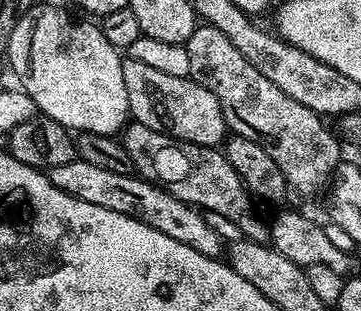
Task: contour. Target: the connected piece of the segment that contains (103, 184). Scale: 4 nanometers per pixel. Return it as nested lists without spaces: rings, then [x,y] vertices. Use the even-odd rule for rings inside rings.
[[[83,161],[63,164],[59,168],[47,171],[51,184],[79,200],[87,200],[87,204],[99,204],[99,208],[111,208],[111,212],[119,212],[163,232],[163,236],[171,236],[171,240],[179,240],[179,244],[187,244],[208,258],[220,259],[223,254],[223,243],[219,232],[207,224],[204,213],[196,206],[188,206],[183,200],[171,196],[160,186],[147,182],[140,176],[111,172],[98,165]]]

